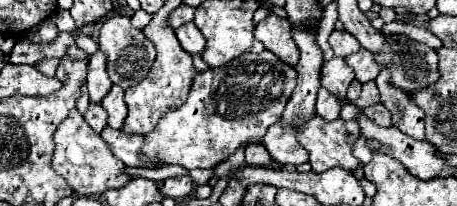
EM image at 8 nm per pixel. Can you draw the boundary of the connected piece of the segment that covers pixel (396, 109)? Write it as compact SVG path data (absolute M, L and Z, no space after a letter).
M384 69L376 78L376 84L382 105L392 113L392 125L418 141L422 141L422 139L426 141L426 137L424 137L424 111L410 97L400 93L398 87L392 87L389 78L390 72L388 69Z

